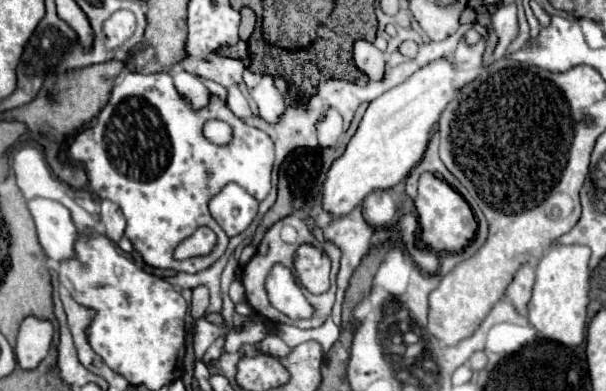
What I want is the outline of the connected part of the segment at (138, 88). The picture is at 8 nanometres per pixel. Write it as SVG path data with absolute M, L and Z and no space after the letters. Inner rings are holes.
M123 71L123 75L117 79L113 87L109 103L99 113L99 121L93 127L75 135L73 145L69 145L69 157L85 165L89 187L101 199L109 199L121 207L127 219L125 237L129 237L133 249L137 249L145 265L155 269L175 269L175 271L195 273L215 263L215 259L219 259L219 255L225 253L229 243L225 231L215 223L215 219L211 219L207 201L211 199L211 195L215 195L223 185L231 181L247 189L257 201L263 201L267 197L267 191L271 189L271 167L273 167L275 151L271 137L267 133L245 125L239 117L233 115L233 111L219 97L213 97L205 109L193 111L189 103L173 87L169 73L143 75L143 73ZM209 119L221 119L233 127L233 141L229 145L225 147L213 145L203 137L201 129ZM201 225L209 225L217 235L217 243L213 249L215 257L191 257L185 261L175 261L173 259L175 247L183 239L191 237L193 231Z

